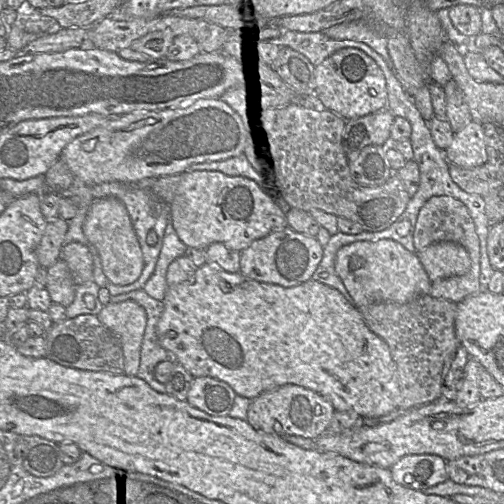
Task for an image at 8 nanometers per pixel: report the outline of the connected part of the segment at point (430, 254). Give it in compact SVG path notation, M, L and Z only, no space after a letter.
M435 242L415 253L431 282L463 275L471 266L467 250L455 242Z

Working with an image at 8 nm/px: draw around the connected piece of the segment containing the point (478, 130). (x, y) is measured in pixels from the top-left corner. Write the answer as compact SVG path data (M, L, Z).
M471 120L453 134L451 143L443 152L450 163L461 168L483 165L487 161L484 125Z

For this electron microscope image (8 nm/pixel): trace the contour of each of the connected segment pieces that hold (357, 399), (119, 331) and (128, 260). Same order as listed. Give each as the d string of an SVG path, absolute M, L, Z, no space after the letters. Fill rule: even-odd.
M206 262L196 268L194 274L188 280L167 287L162 302L164 309L156 327L158 343L168 351L175 363L183 366L194 378L209 376L218 379L227 383L237 395L249 400L253 400L261 393L277 387L294 384L313 390L327 398L335 411L353 411L359 416L367 418L384 416L399 407L401 393L398 370L388 345L369 329L359 308L350 304L336 288L311 280L311 278L293 287L283 287L278 284L250 279L240 272L229 273L218 264Z
M132 300L109 302L103 306L97 318L120 340L124 355L124 373L128 376L136 376L146 327L144 309Z
M114 197L94 199L87 210L83 234L100 257L101 269L110 283L124 286L133 283L143 269L143 256L129 215L123 203Z

